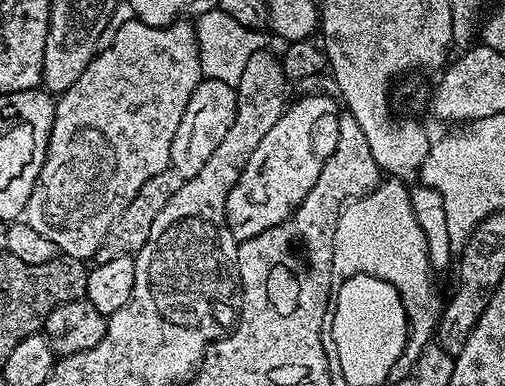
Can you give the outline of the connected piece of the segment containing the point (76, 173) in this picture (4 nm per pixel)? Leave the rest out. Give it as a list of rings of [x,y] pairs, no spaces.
[[[130,22],[120,27],[110,48],[98,51],[87,66],[87,70],[83,70],[79,82],[75,82],[75,86],[71,86],[66,92],[60,93],[59,99],[56,101],[53,109],[53,129],[49,139],[49,149],[45,155],[45,165],[41,167],[39,183],[31,190],[31,198],[23,213],[24,223],[29,224],[31,230],[39,230],[39,234],[43,234],[43,238],[51,238],[51,242],[55,242],[58,253],[82,262],[92,258],[105,241],[105,235],[109,233],[111,226],[119,218],[119,214],[123,214],[123,210],[139,194],[139,190],[143,190],[143,186],[151,178],[155,178],[155,174],[170,167],[171,144],[175,142],[175,130],[179,130],[179,122],[183,122],[187,102],[191,102],[191,94],[202,79],[201,59],[197,56],[197,33],[192,23],[174,22],[168,24],[166,28],[156,28],[140,22]]]

